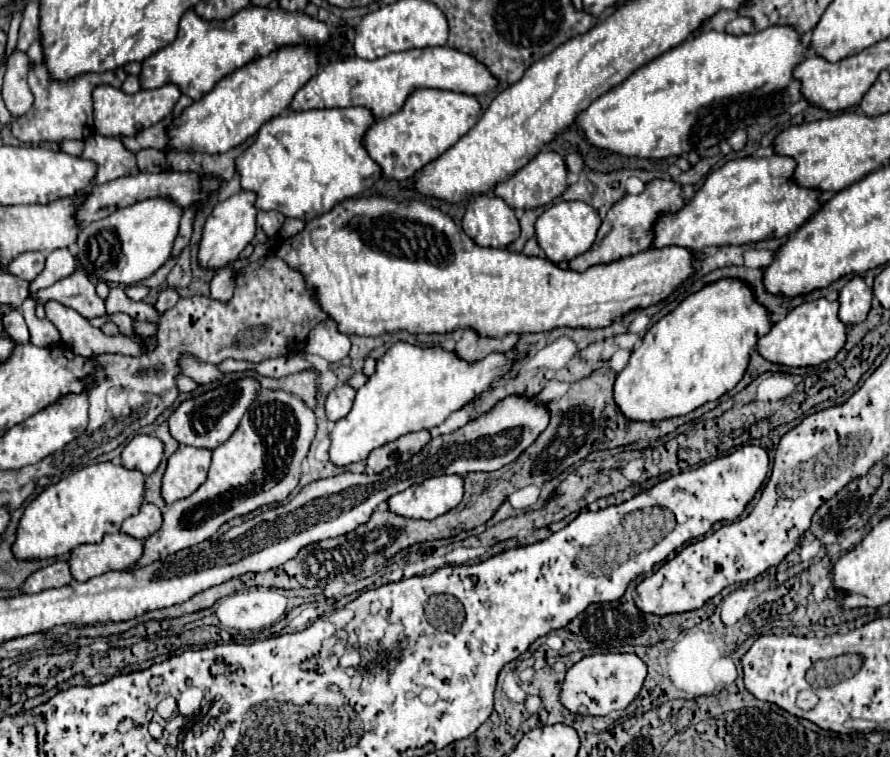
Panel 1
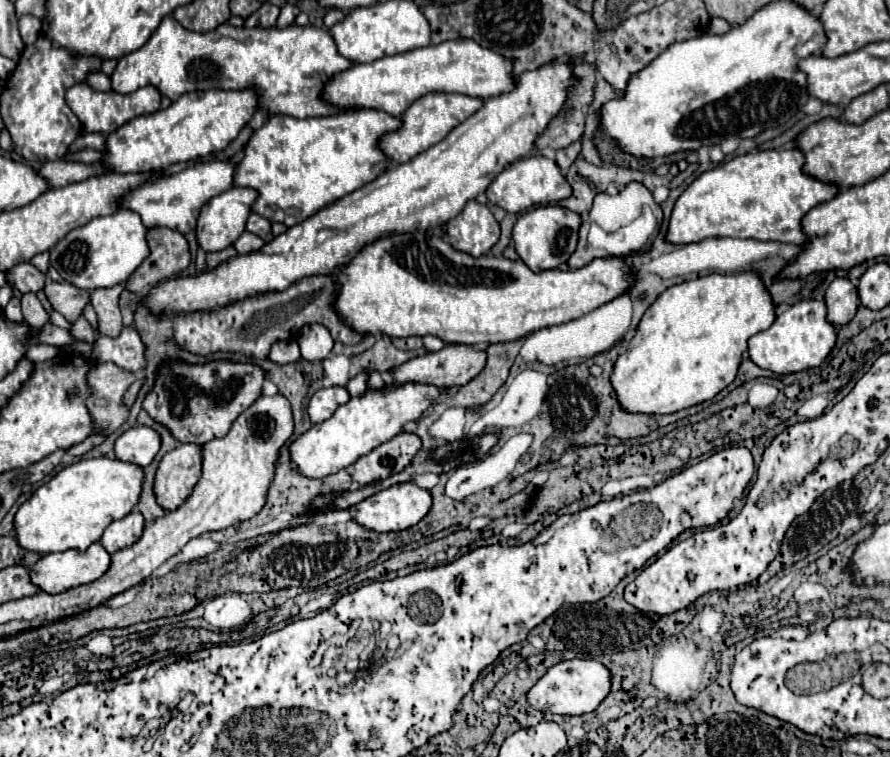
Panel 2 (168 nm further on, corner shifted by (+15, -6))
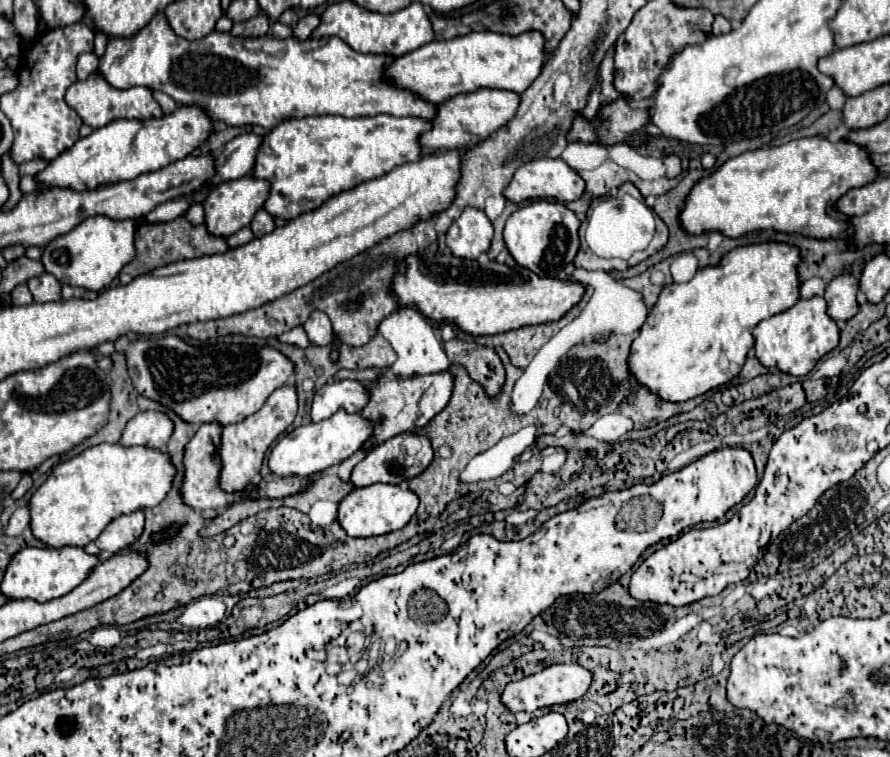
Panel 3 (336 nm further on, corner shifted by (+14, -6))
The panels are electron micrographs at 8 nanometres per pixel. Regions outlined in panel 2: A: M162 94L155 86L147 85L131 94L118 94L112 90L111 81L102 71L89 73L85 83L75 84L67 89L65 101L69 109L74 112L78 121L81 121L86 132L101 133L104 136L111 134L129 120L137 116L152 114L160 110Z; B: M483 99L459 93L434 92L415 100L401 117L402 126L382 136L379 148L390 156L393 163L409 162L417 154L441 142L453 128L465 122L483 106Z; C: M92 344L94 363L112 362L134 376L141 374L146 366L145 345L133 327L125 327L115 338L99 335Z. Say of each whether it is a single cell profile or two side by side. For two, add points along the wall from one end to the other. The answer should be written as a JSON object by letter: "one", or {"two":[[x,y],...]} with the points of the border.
{"A":{"two":[[85,83],[95,90],[111,90]]},"B":"one","C":"one"}

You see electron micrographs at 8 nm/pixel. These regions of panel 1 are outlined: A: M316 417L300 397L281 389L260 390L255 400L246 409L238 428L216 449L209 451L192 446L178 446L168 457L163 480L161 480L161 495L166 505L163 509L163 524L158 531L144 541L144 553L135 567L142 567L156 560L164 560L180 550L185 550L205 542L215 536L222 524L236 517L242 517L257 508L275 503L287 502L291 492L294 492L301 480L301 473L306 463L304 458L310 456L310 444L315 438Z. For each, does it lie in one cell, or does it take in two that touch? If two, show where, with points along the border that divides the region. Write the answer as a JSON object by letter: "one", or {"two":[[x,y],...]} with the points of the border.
{"A":{"two":[[211,451],[210,465],[205,479],[188,495],[166,506]]}}

